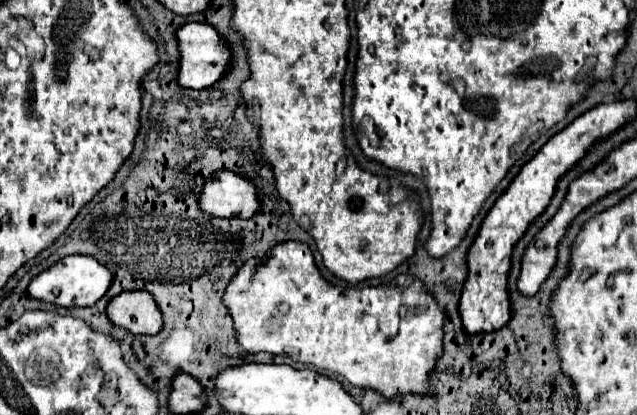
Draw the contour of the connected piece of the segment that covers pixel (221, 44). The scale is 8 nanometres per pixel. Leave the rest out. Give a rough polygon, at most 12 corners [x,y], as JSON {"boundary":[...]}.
{"boundary":[[210,24],[178,30],[184,88],[208,88],[232,66]]}

